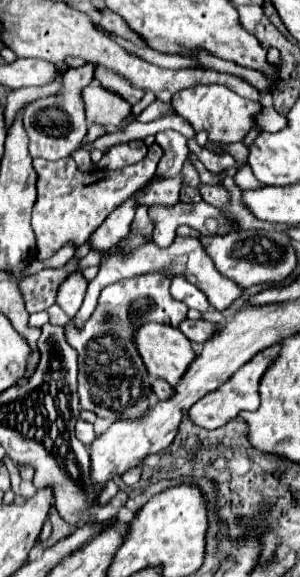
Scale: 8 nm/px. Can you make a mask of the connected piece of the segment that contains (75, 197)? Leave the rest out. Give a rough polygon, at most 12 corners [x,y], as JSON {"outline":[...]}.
{"outline":[[162,149],[118,171],[34,159],[38,259],[82,245],[154,177]]}

